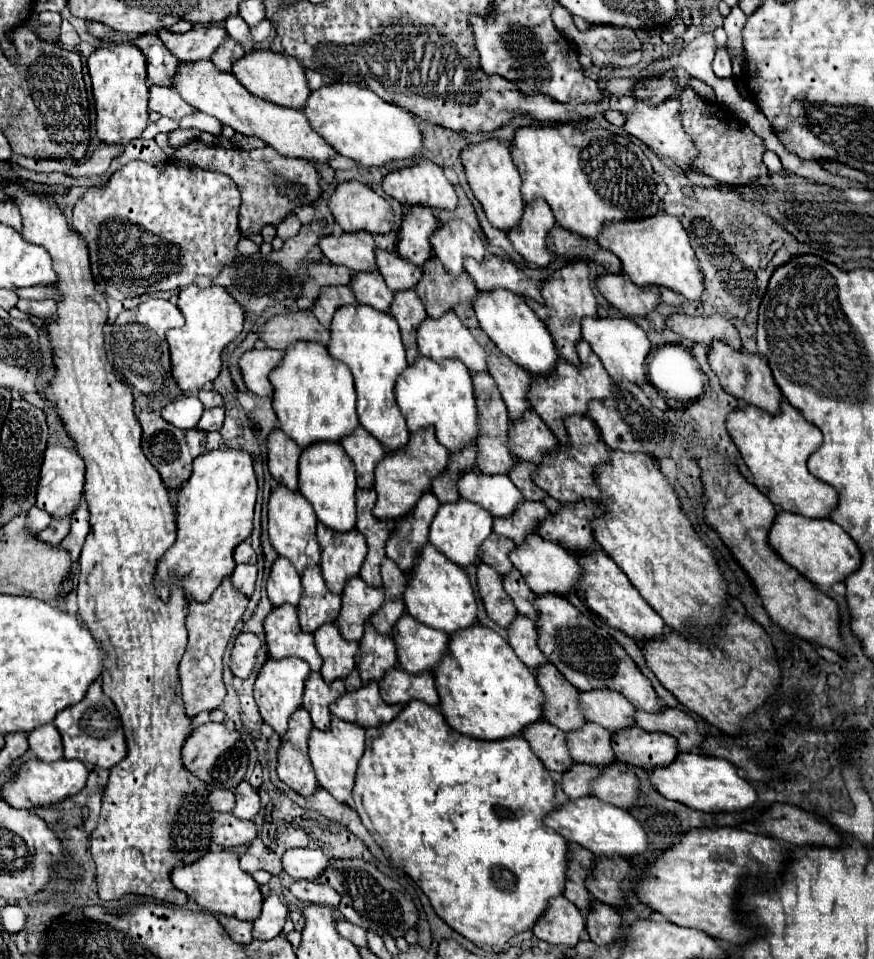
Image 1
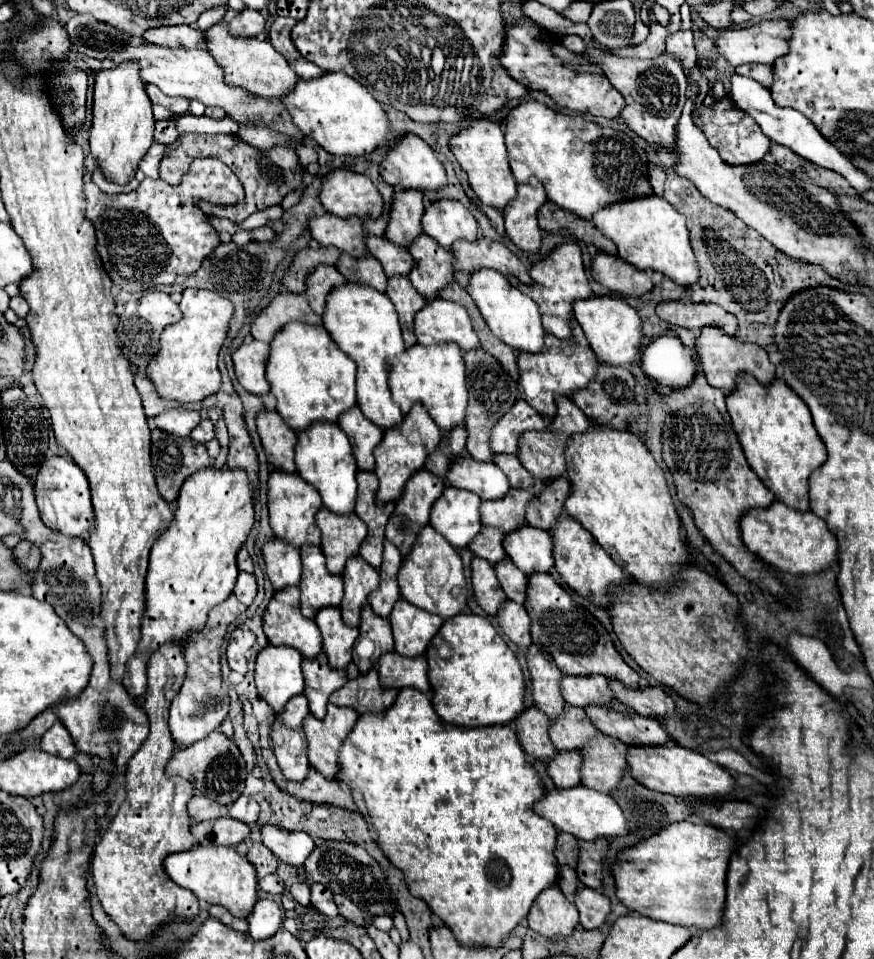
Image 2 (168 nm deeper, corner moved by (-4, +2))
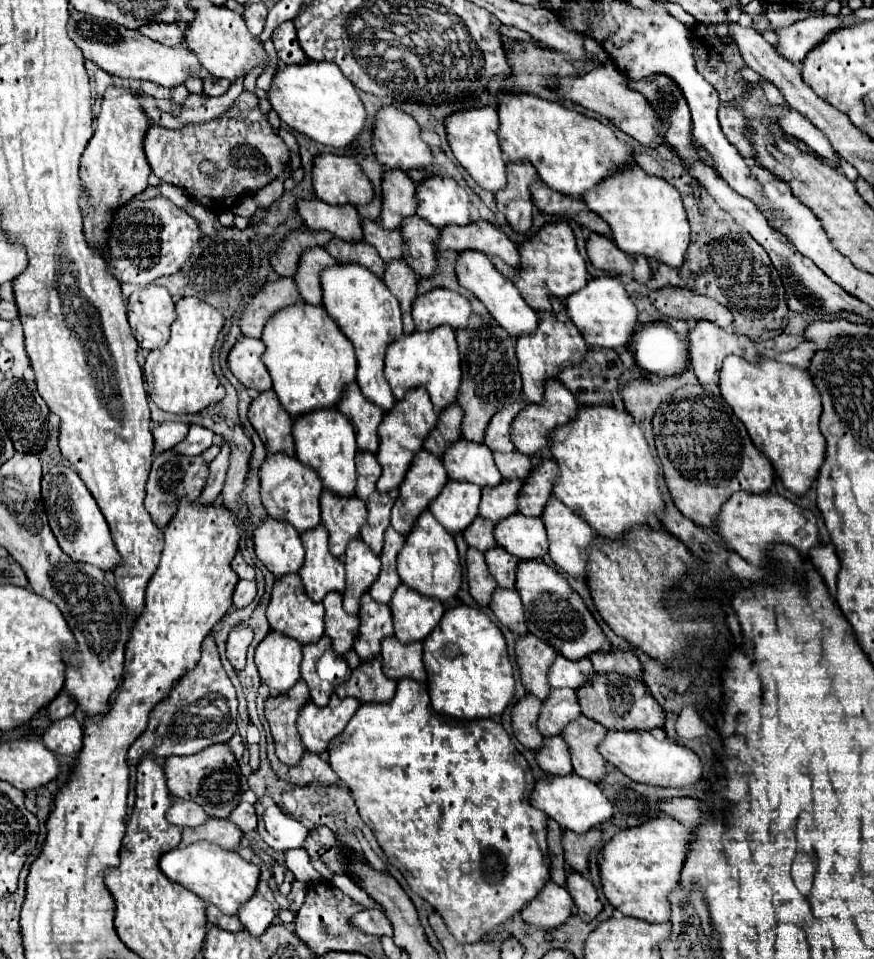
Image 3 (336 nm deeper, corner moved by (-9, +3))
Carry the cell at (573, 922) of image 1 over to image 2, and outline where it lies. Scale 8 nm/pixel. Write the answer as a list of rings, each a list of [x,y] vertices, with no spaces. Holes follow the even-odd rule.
[[[553,884],[553,886],[549,886],[547,890],[543,890],[543,892],[535,898],[535,902],[533,902],[533,906],[531,906],[529,914],[527,914],[527,924],[531,926],[531,930],[535,930],[535,932],[541,934],[541,936],[567,936],[567,934],[571,934],[571,932],[575,930],[575,926],[579,924],[579,912],[577,912],[575,904],[569,902],[569,900],[563,896],[563,892],[559,890],[559,886]]]

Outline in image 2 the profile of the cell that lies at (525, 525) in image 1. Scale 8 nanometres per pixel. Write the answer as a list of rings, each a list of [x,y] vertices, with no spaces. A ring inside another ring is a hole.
[[[511,488],[499,500],[483,500],[479,506],[483,526],[495,526],[503,532],[511,532],[525,524],[527,502],[533,500],[533,494],[523,488]]]

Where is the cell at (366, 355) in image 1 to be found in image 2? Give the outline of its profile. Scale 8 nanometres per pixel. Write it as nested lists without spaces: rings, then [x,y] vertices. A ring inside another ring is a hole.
[[[345,282],[343,286],[331,288],[331,294],[327,294],[323,326],[335,344],[357,364],[357,404],[361,406],[361,412],[383,430],[397,426],[403,420],[403,414],[393,402],[387,386],[387,358],[403,352],[405,344],[393,302],[387,294],[371,286]]]

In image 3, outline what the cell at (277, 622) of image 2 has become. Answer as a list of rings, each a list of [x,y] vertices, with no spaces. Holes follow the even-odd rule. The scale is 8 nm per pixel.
[[[298,573],[280,577],[274,583],[272,597],[270,597],[270,603],[266,609],[266,617],[274,631],[288,635],[288,637],[300,641],[302,645],[316,643],[324,635],[324,607],[322,607],[322,603],[314,603],[308,599]]]

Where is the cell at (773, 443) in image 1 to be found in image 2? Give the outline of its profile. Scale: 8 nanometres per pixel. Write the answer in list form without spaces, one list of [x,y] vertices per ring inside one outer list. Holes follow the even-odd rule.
[[[739,374],[735,390],[727,394],[727,412],[753,472],[787,506],[807,512],[807,478],[827,458],[827,450],[813,426],[807,404],[785,384],[783,378],[775,378],[775,382],[763,386],[751,374]]]

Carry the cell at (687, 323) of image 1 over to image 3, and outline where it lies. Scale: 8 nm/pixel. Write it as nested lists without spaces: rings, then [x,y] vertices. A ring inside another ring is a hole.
[[[662,287],[650,291],[650,301],[662,315],[674,319],[692,319],[692,321],[704,319],[716,323],[718,327],[728,327],[734,321],[732,313],[716,299],[692,293],[690,289]]]

